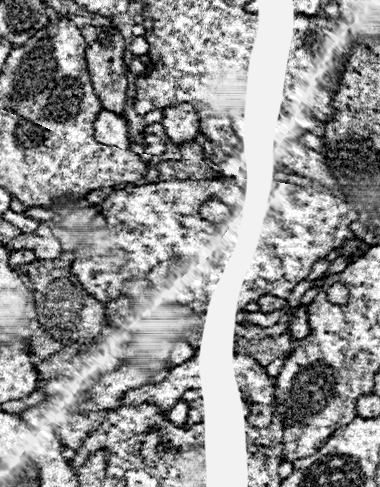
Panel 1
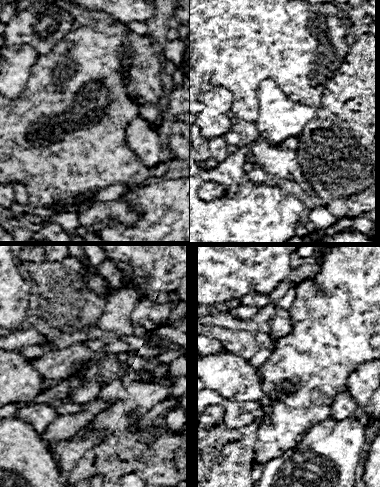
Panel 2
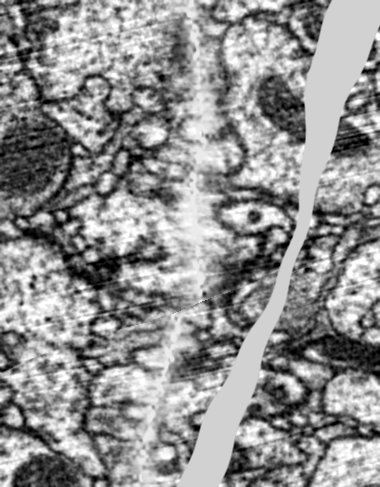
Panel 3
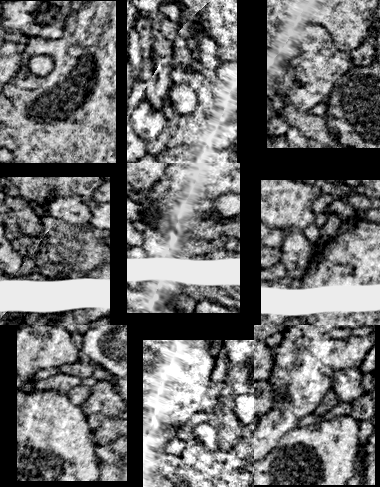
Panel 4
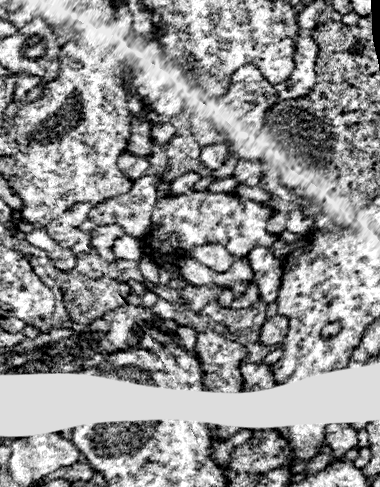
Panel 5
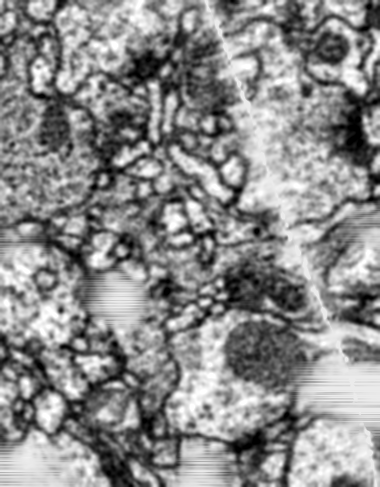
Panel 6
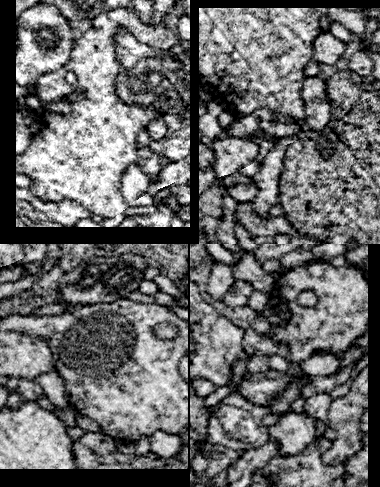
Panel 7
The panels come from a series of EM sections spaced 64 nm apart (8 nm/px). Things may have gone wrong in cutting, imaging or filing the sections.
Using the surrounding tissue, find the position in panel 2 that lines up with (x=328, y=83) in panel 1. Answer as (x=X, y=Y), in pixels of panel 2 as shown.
(x=324, y=82)

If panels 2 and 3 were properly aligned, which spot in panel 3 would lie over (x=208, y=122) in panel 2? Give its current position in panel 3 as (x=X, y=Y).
(x=158, y=123)

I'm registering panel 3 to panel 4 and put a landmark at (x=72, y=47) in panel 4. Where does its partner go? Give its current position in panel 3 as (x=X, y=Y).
(x=288, y=69)

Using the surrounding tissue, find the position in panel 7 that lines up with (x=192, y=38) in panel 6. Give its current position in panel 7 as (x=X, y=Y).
(x=181, y=44)

